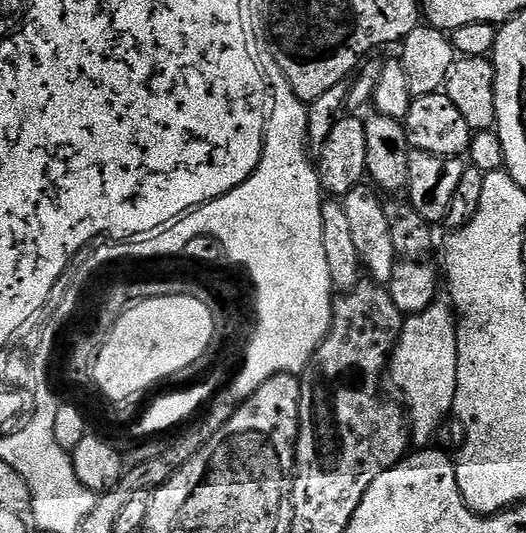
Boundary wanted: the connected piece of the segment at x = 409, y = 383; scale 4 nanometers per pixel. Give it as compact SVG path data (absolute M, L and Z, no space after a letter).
M435 300L426 310L409 315L402 323L402 332L394 345L388 363L388 382L402 395L412 427L412 442L422 448L434 438L442 421L451 417L456 400L456 372L458 371L458 322L445 301Z

